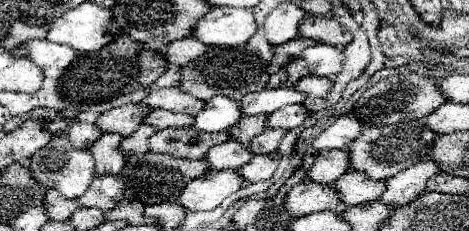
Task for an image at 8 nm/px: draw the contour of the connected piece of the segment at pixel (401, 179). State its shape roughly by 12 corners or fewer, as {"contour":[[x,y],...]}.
{"contour":[[420,162],[386,180],[378,198],[402,206],[426,192],[426,180],[440,172],[434,162]]}

